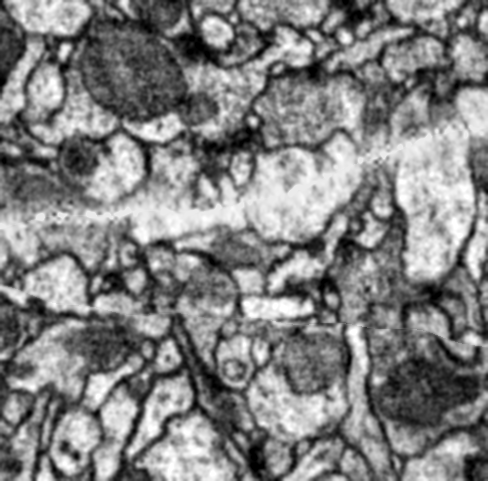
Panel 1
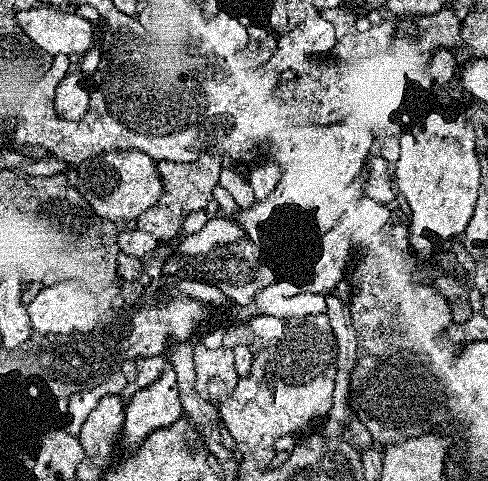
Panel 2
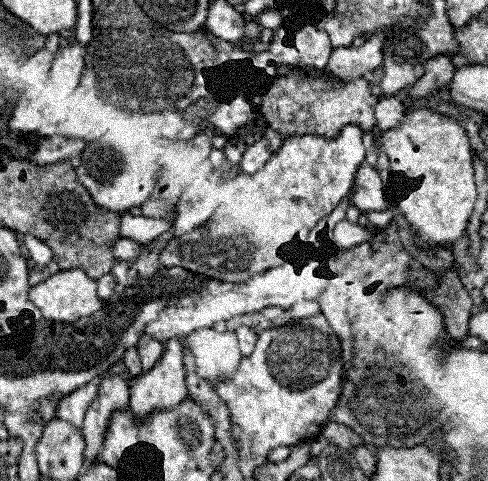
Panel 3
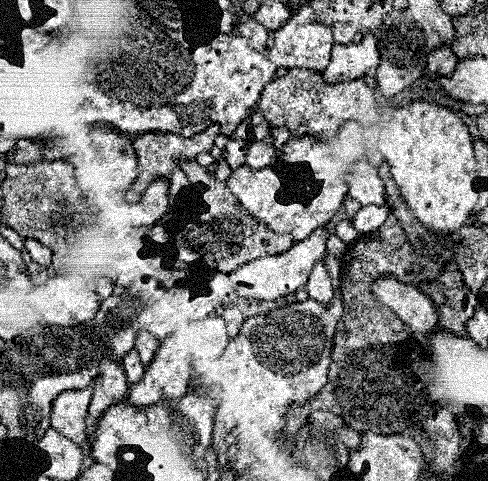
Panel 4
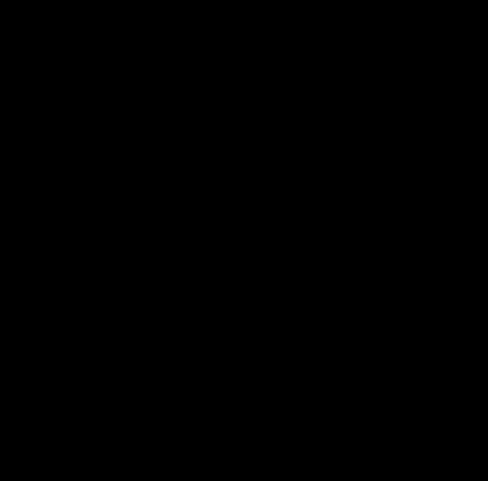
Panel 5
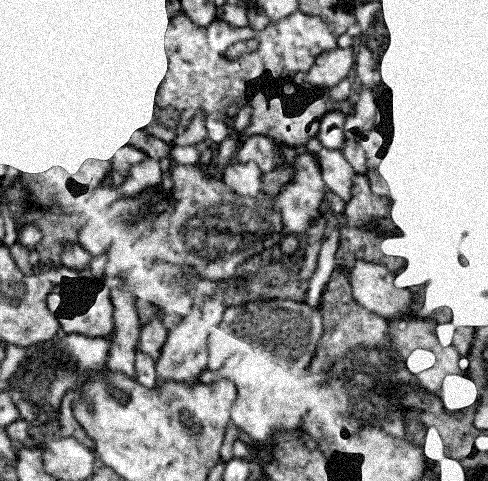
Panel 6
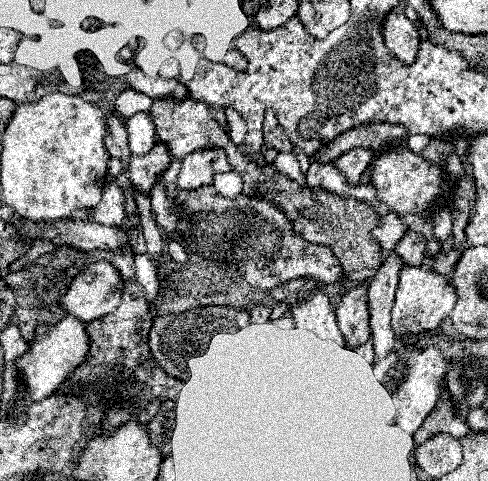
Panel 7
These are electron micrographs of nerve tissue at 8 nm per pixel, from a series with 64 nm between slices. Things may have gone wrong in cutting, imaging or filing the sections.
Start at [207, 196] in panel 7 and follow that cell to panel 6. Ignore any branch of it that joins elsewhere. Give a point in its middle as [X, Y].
[213, 231]

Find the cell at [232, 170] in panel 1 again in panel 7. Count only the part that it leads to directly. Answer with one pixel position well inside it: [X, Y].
[197, 170]

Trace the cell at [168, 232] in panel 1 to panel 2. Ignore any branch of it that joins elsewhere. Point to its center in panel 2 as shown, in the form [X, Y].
[220, 232]

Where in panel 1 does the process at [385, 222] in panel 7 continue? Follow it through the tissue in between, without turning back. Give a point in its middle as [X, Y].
[128, 253]

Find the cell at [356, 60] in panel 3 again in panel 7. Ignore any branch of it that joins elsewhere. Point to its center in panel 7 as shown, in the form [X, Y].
[147, 82]

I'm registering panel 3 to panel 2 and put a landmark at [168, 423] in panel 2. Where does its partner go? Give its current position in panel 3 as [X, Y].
[171, 410]

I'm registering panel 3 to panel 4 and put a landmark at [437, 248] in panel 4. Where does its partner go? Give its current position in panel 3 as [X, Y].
[436, 250]

